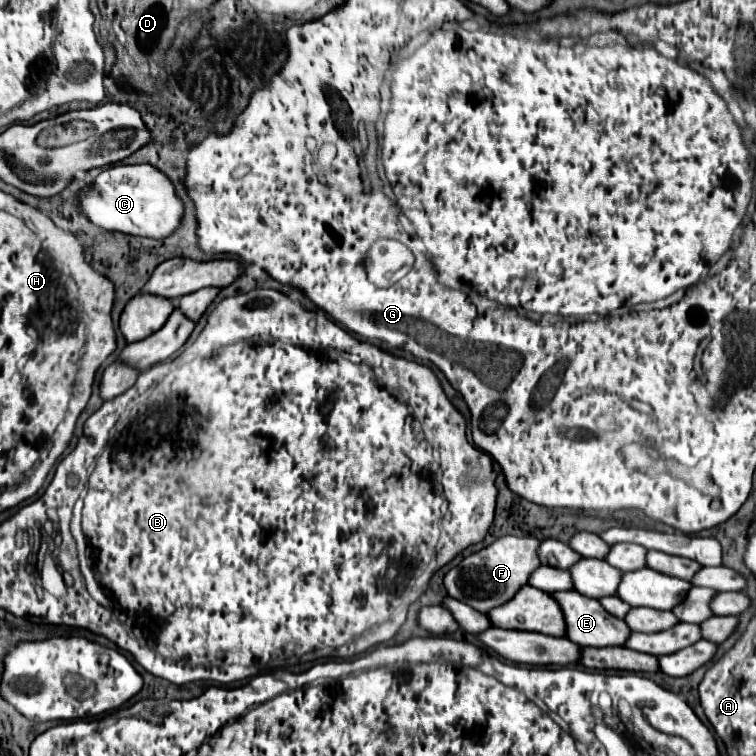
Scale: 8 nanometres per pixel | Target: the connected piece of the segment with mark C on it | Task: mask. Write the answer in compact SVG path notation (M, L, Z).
M112 165L102 169L90 187L76 193L76 209L100 229L150 239L168 237L180 225L184 211L170 179L152 165Z

